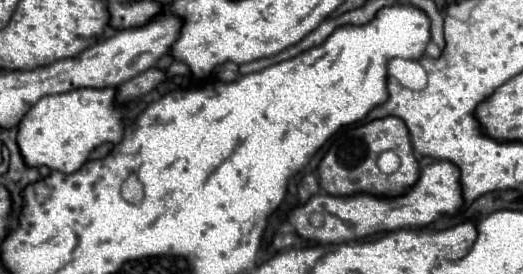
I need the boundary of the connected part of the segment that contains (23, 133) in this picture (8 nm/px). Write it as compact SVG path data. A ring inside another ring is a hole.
M79 88L65 94L43 96L19 122L17 144L25 162L29 166L47 166L71 174L87 162L89 152L99 144L117 144L119 136L123 136L123 120L121 110L115 112L115 108L111 108L111 92L115 92L115 88Z

